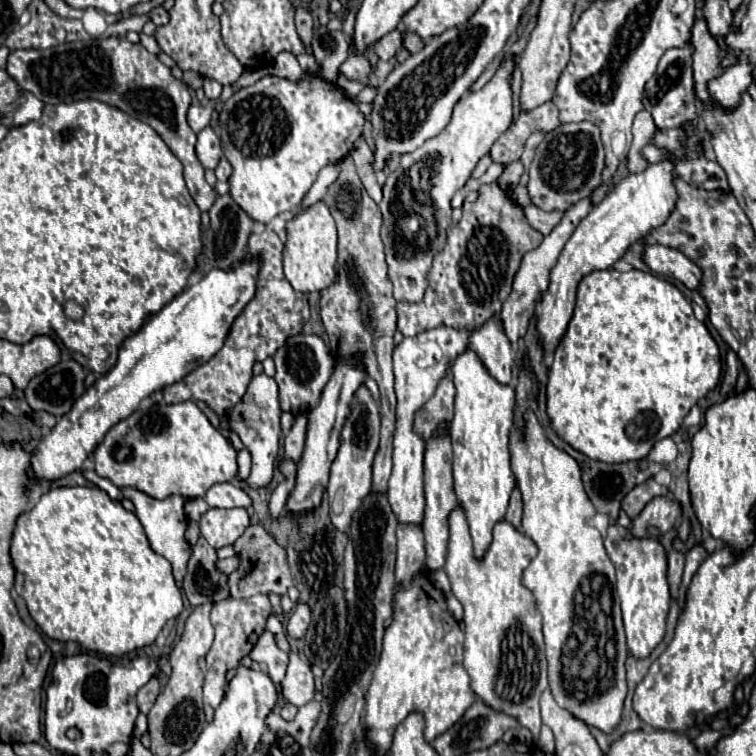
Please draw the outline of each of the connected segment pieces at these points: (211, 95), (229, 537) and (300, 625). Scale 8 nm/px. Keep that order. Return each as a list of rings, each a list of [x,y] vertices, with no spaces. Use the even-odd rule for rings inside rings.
[[[205,80],[205,84],[203,84],[203,90],[205,90],[205,96],[209,98],[209,100],[219,100],[221,98],[221,84],[219,82],[215,82],[215,80]]]
[[[211,508],[199,520],[201,536],[215,548],[223,548],[235,544],[235,540],[245,532],[249,526],[249,514],[245,508]]]
[[[297,604],[295,612],[287,620],[287,634],[295,640],[303,640],[303,634],[307,632],[307,626],[311,622],[311,610],[307,604]]]

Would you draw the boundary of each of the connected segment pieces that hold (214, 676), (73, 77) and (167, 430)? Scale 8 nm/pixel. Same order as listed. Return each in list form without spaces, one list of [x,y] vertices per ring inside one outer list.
[[[257,594],[251,598],[227,598],[213,606],[211,610],[211,624],[215,626],[215,642],[211,650],[207,652],[207,674],[203,684],[203,702],[205,702],[205,716],[207,722],[211,722],[215,708],[219,706],[225,686],[227,686],[227,672],[239,664],[241,658],[245,658],[251,648],[255,646],[257,638],[265,630],[267,616],[271,614],[271,604],[265,594]]]
[[[89,38],[47,50],[13,50],[5,70],[23,90],[45,104],[95,98],[149,124],[185,166],[185,182],[199,210],[209,212],[215,204],[217,192],[205,182],[205,170],[195,154],[197,136],[187,122],[187,110],[191,106],[189,88],[175,80],[171,70],[141,44],[131,44],[125,38]]]
[[[177,402],[177,404],[153,404],[151,408],[139,408],[129,418],[115,424],[105,440],[93,452],[95,472],[107,480],[111,480],[117,488],[135,488],[145,492],[151,498],[167,498],[171,494],[179,494],[183,498],[203,496],[213,484],[231,482],[237,472],[237,452],[221,436],[207,416],[199,410],[195,402]]]

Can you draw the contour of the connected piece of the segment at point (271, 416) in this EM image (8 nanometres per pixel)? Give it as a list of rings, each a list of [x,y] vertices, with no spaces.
[[[267,374],[253,376],[243,400],[237,406],[233,406],[233,410],[229,412],[229,430],[241,438],[243,446],[251,452],[251,458],[253,458],[251,474],[247,478],[247,484],[253,490],[265,488],[273,480],[275,460],[279,454],[279,438],[281,438],[281,424],[279,424],[281,414],[283,410],[279,406],[277,382]]]

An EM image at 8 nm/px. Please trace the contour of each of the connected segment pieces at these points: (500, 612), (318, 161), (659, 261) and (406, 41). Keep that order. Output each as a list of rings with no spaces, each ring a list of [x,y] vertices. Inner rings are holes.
[[[455,508],[449,516],[449,550],[443,570],[449,576],[455,598],[465,610],[463,666],[471,676],[471,690],[483,704],[491,706],[491,710],[513,716],[537,738],[541,730],[539,698],[547,688],[547,660],[541,614],[533,594],[521,584],[523,570],[535,554],[535,542],[503,520],[493,530],[493,544],[485,552],[485,558],[475,560],[463,510]]]
[[[313,74],[299,82],[265,76],[253,86],[237,90],[223,104],[223,110],[219,114],[219,136],[223,144],[223,154],[233,166],[233,172],[229,176],[233,200],[253,220],[263,224],[267,224],[281,212],[295,210],[309,192],[319,170],[331,162],[341,162],[341,158],[349,152],[349,138],[353,144],[355,138],[363,132],[363,124],[365,116],[347,96],[347,92]]]
[[[649,244],[645,246],[643,260],[653,272],[667,278],[675,278],[681,284],[685,284],[689,290],[697,290],[701,286],[701,278],[703,278],[701,268],[679,250],[661,244]]]
[[[407,32],[403,38],[403,46],[413,54],[413,52],[419,52],[423,48],[423,40],[415,32]]]

